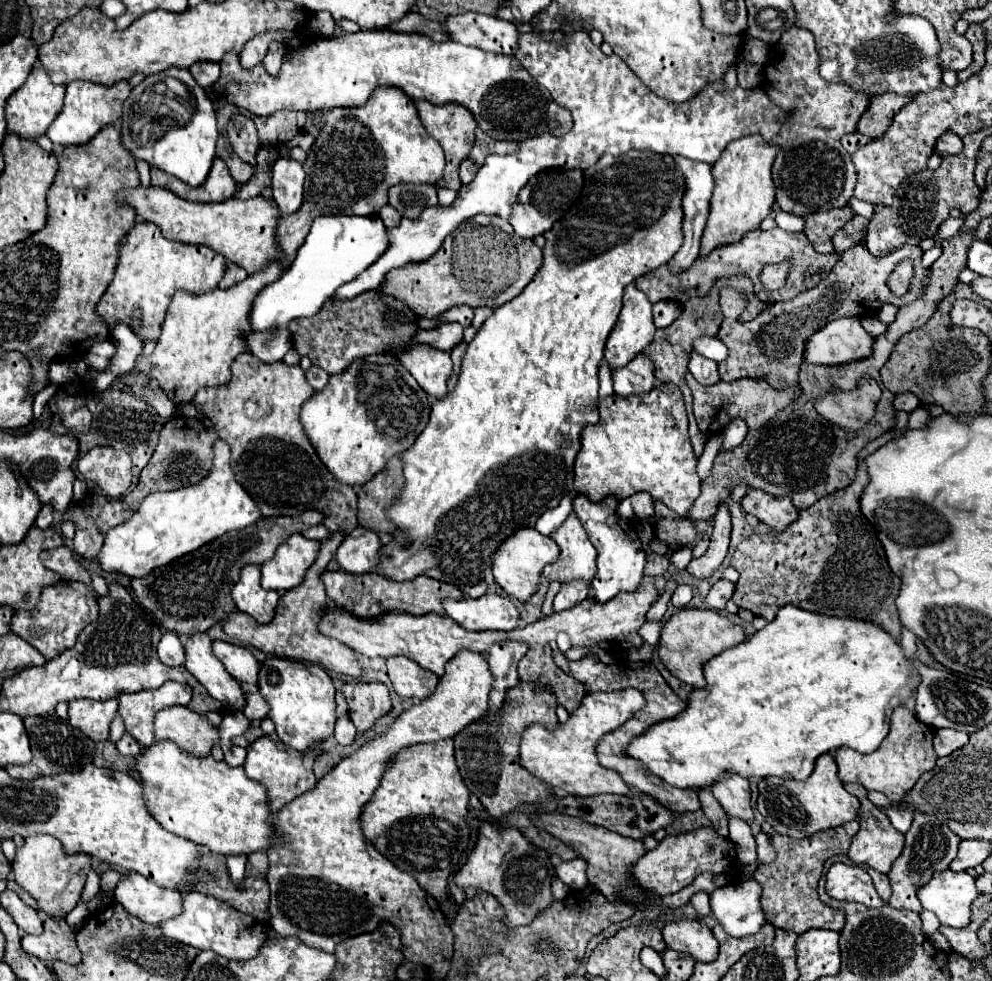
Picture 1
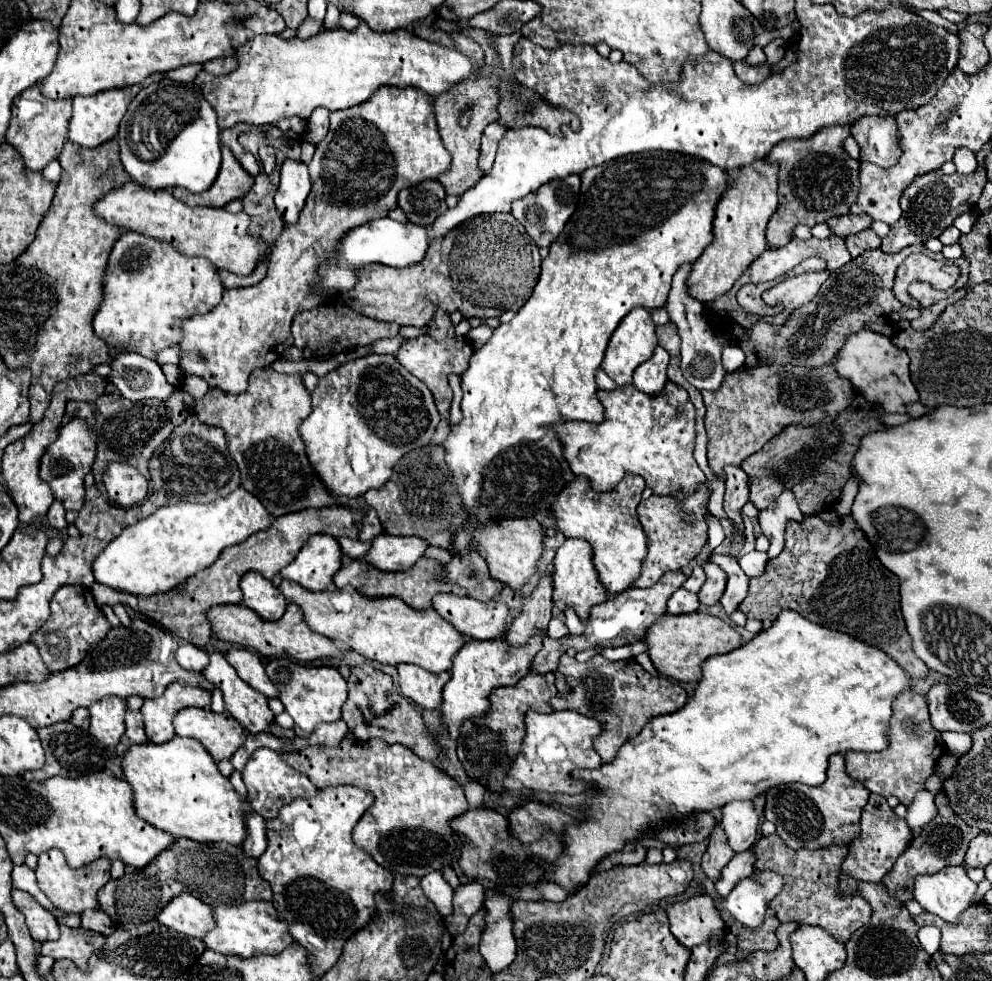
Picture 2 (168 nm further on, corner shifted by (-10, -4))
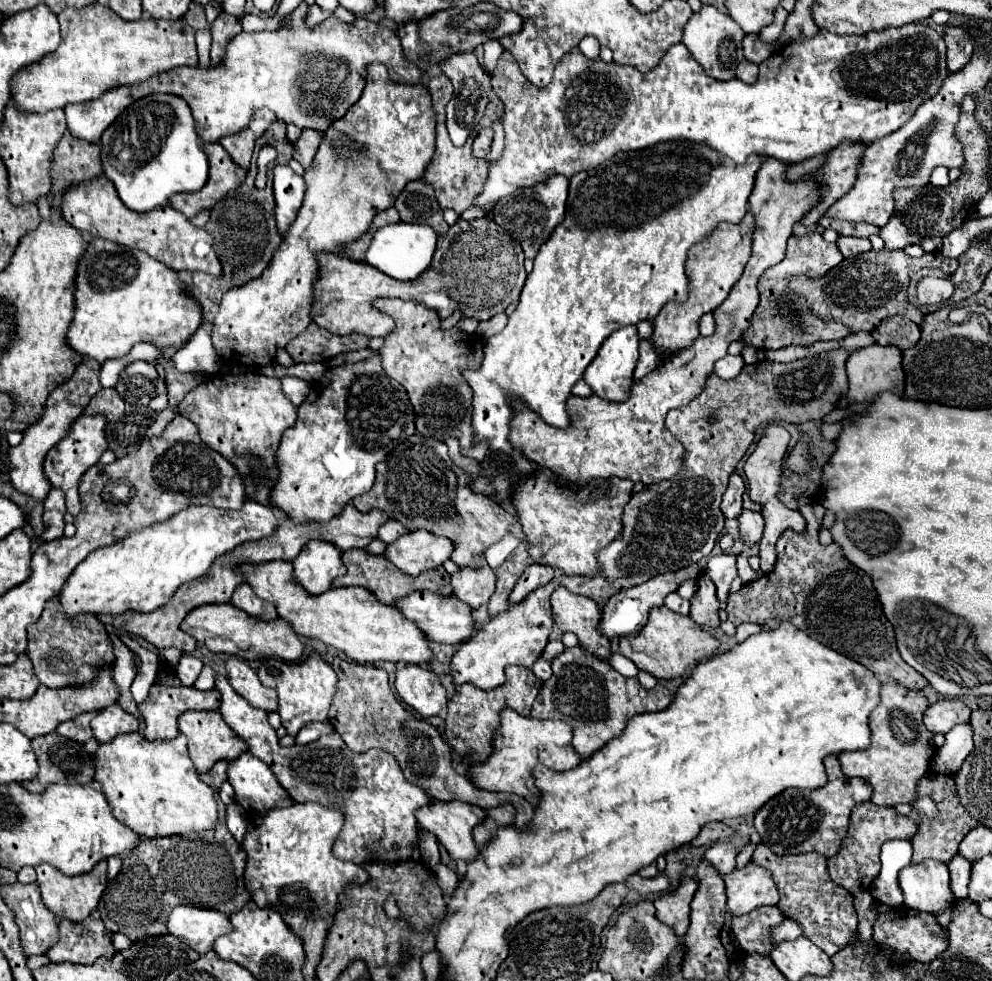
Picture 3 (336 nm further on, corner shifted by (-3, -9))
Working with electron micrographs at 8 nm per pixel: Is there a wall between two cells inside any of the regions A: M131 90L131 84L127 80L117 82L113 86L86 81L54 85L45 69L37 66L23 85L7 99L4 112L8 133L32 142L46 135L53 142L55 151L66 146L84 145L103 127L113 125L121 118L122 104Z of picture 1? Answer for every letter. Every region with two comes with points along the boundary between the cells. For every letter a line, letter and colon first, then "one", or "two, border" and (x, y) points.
A: two, border (66, 85), (63, 105), (60, 112), (46, 129), (46, 134)

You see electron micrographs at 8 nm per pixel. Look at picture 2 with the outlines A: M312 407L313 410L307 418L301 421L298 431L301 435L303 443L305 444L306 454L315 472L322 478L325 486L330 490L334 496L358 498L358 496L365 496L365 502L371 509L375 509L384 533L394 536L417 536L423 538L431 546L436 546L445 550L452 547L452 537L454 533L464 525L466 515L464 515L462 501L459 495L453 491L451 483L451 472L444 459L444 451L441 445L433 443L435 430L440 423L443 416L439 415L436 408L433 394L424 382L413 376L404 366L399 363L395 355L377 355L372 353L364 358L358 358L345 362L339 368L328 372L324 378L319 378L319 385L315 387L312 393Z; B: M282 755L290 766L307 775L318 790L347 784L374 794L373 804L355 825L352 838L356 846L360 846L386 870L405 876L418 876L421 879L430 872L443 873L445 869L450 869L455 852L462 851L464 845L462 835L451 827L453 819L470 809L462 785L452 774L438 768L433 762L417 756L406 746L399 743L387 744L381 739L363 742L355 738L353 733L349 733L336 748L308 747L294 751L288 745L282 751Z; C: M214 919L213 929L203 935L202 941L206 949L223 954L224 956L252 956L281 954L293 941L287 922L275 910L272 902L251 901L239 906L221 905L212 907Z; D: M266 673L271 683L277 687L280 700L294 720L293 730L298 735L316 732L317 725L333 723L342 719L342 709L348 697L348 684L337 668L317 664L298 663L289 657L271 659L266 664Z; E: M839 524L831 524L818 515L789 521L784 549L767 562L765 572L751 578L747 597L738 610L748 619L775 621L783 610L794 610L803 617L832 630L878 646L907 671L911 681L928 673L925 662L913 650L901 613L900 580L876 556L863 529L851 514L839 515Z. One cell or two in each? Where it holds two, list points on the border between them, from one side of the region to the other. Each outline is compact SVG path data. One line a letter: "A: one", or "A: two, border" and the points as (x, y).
A: two, border (432, 443), (405, 453), (394, 464), (390, 476), (381, 487), (369, 489), (363, 494)
B: one
C: one
D: one
E: one

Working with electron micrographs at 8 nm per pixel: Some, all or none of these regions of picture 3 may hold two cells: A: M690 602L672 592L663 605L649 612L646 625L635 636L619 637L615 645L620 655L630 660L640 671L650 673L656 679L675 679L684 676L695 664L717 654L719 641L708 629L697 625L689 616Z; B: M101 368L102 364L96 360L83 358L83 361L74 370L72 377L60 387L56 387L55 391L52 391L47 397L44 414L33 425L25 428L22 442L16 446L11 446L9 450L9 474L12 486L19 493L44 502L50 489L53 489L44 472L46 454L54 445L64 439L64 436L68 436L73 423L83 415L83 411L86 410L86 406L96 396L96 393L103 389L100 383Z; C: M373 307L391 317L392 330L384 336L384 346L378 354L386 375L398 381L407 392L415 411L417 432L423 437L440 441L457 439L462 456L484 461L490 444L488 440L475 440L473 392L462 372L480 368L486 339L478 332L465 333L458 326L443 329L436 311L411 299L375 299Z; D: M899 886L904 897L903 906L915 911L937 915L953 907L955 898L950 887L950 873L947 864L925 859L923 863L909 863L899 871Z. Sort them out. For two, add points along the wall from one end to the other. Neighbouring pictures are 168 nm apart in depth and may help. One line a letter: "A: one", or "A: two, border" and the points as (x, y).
A: two, border (663, 605), (673, 612), (679, 612), (688, 616)
B: one
C: one
D: one

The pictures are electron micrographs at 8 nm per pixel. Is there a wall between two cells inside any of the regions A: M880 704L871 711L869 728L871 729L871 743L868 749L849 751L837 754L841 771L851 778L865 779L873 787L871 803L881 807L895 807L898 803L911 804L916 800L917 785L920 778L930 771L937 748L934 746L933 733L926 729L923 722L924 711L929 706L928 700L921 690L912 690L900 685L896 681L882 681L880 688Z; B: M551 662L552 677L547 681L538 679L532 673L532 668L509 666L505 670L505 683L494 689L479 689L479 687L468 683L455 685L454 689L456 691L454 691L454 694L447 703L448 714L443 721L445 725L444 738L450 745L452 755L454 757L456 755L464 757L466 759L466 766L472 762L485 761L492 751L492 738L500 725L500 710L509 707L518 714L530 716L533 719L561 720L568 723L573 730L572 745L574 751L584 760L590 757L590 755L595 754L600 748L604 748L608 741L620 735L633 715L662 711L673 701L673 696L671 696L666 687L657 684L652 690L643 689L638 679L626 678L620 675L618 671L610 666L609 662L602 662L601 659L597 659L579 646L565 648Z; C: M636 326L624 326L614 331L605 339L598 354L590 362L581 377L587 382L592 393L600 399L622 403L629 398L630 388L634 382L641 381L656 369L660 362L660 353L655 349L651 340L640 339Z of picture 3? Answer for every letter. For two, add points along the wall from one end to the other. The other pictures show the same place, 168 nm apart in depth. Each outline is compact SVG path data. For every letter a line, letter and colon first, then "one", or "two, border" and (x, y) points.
A: one
B: two, border (543, 681), (539, 692), (533, 700), (529, 715)
C: two, border (641, 340), (638, 344), (638, 358), (632, 373), (632, 378), (635, 381)

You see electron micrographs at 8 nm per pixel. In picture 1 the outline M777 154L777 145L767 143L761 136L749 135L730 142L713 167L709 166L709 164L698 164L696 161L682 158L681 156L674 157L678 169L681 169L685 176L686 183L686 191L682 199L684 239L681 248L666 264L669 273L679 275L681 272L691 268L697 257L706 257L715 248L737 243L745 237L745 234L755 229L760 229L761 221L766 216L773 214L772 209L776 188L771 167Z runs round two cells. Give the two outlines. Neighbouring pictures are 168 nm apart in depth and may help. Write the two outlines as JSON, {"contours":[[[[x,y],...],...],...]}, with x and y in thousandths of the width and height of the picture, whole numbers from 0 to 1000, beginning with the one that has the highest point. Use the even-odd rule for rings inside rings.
{"contours":[[[[755,138],[736,145],[724,165],[718,170],[719,197],[715,205],[715,220],[707,242],[706,262],[712,262],[725,251],[747,246],[751,239],[766,233],[767,225],[779,218],[782,192],[777,170],[783,160],[784,149]]],[[[680,159],[679,163],[683,172],[686,172],[690,177],[692,187],[692,195],[688,203],[690,244],[689,250],[679,259],[678,263],[675,263],[671,272],[674,274],[674,278],[684,280],[686,277],[697,273],[703,262],[706,262],[707,242],[715,220],[715,205],[719,197],[720,183],[718,170],[715,167],[704,167],[702,164],[688,161],[686,159]]]]}

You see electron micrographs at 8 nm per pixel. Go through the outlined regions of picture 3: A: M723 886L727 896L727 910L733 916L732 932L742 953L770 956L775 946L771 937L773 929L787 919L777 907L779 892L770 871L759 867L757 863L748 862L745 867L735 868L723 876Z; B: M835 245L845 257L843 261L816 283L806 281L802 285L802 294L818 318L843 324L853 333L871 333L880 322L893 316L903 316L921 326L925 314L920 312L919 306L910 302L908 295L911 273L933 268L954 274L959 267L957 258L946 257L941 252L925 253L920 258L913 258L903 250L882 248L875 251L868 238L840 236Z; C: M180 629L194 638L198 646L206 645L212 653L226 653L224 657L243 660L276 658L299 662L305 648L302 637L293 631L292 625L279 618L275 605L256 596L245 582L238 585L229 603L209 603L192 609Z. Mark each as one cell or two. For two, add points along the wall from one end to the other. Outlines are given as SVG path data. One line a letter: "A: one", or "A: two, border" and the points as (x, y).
A: two, border (776, 905), (760, 905), (746, 914), (733, 916)
B: two, border (872, 249), (858, 253), (845, 258)
C: two, border (229, 603), (262, 620), (278, 618)

